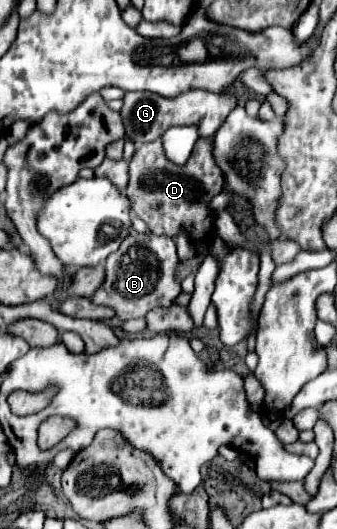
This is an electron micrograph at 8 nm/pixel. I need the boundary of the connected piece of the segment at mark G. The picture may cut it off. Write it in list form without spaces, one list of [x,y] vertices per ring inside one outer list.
[[[189,89],[181,93],[181,97],[161,97],[157,93],[135,91],[125,95],[125,105],[121,109],[121,117],[127,129],[127,139],[133,143],[149,143],[159,139],[161,133],[171,125],[195,125],[199,129],[201,139],[211,139],[217,129],[223,125],[227,115],[237,107],[237,95],[233,93],[213,93],[207,89]]]

